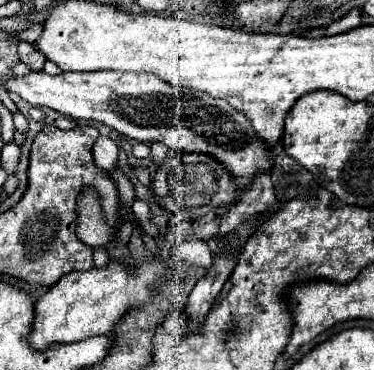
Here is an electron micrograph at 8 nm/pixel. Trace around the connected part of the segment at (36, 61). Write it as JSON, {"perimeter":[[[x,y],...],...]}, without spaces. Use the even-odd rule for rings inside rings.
{"perimeter":[[[19,43],[17,55],[19,55],[19,61],[23,61],[31,71],[43,71],[45,57],[41,57],[41,53],[33,47],[33,43]]]}

